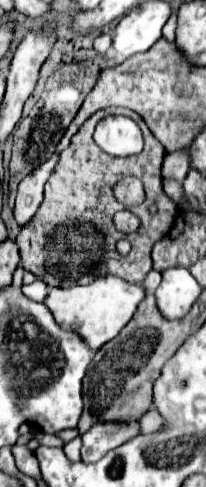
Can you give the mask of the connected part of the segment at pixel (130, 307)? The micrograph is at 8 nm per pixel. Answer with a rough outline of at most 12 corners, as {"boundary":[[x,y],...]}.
{"boundary":[[105,275],[53,287],[59,325],[97,351],[131,321],[147,291]]}

